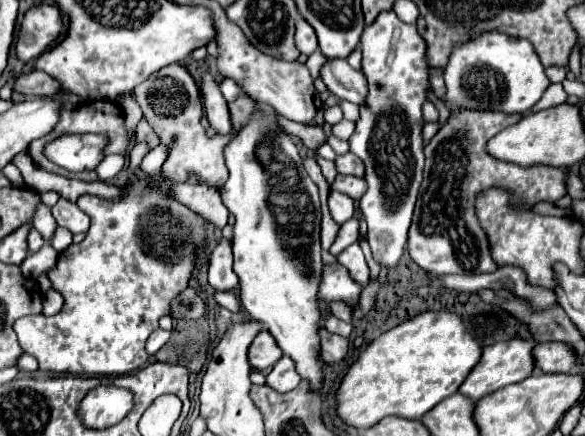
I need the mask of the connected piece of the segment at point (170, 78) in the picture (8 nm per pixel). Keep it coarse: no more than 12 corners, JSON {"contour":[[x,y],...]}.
{"contour":[[183,64],[133,88],[169,148],[161,176],[221,188],[221,150],[201,126],[201,90]]}

